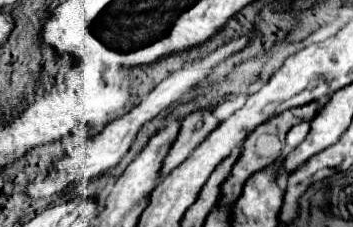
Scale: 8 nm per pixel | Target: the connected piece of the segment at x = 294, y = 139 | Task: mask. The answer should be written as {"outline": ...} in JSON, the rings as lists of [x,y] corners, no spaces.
{"outline":[[[301,122],[301,124],[293,126],[293,128],[287,132],[287,148],[293,150],[295,146],[299,146],[299,144],[305,140],[307,132],[309,132],[309,122]]]}

